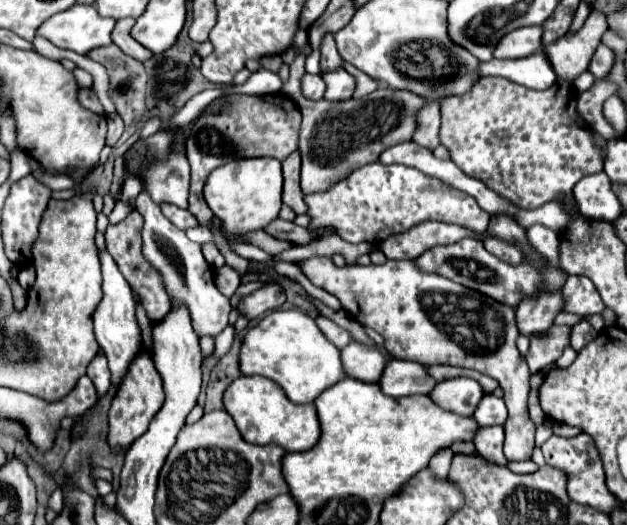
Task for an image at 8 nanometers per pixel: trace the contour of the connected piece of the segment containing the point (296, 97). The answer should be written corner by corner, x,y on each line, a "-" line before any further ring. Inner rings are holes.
299,55
291,65
291,77
287,83
283,83
281,91
303,109
299,151
303,157
301,191
305,195
327,191
335,183
347,179
355,169
377,161
387,147
413,139
419,127
417,115
421,107
429,101
427,97
421,97
405,89
379,87
373,93
369,93
365,101
363,99
347,99
339,103
331,103
325,99
309,101
299,91
299,81
301,75
305,73
303,65
305,57

